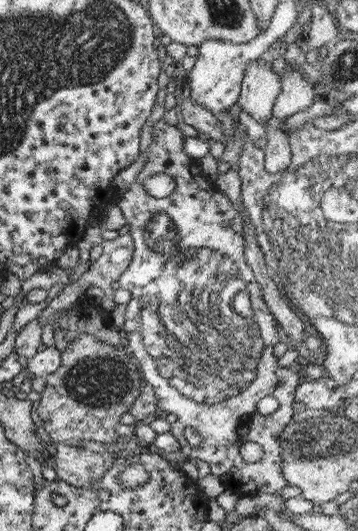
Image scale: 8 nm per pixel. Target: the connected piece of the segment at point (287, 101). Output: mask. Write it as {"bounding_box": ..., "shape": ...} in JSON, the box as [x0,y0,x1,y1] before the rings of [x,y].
{"bounding_box":[272,56,317,120],"shape":[[[283,56],[273,58],[272,69],[279,77],[280,89],[272,106],[273,120],[281,120],[306,109],[317,89],[297,67],[291,67]]]}

